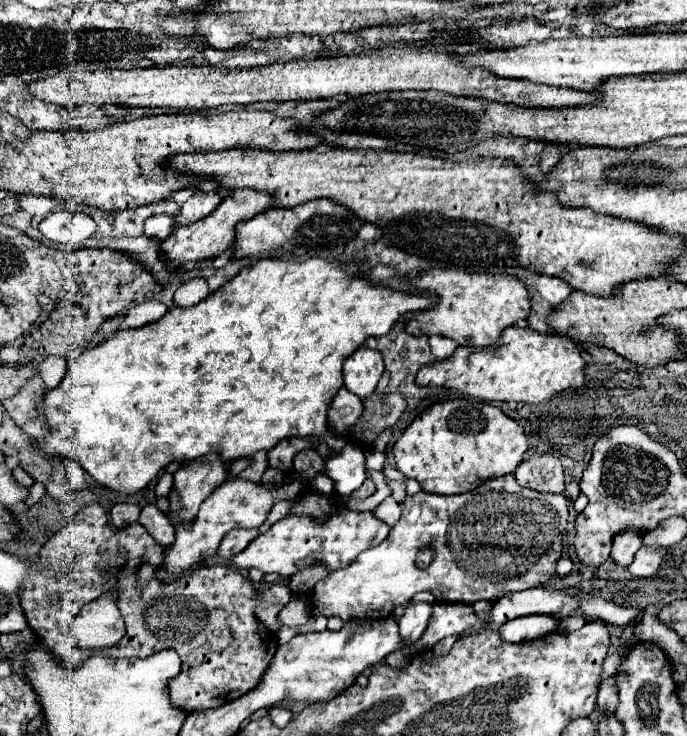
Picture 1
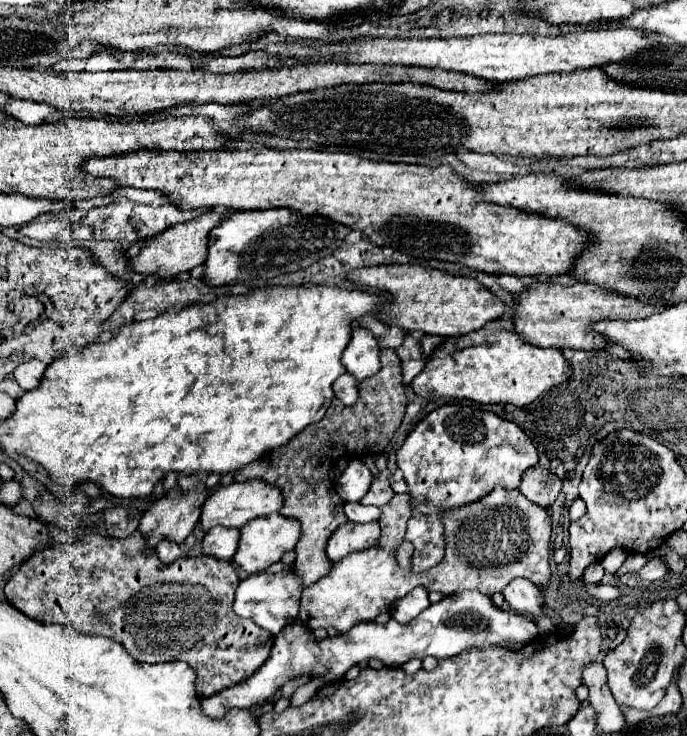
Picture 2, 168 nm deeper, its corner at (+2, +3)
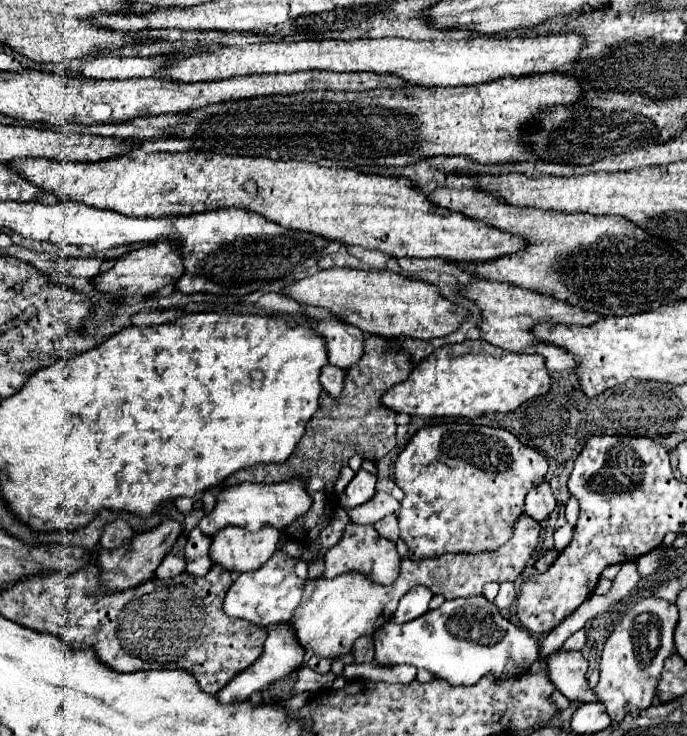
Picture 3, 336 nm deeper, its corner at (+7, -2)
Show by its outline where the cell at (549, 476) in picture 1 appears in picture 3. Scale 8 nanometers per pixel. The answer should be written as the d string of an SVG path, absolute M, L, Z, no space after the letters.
M541 483L537 487L533 487L527 497L525 497L525 513L529 517L533 517L535 521L543 521L545 517L551 515L551 511L555 509L555 497L551 493L549 483Z

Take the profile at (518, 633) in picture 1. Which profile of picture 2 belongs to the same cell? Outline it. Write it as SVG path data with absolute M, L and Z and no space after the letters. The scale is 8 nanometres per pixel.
M474 590L446 596L442 602L428 606L410 624L398 624L394 618L390 618L390 622L386 624L362 622L346 634L324 638L320 642L312 638L312 632L304 624L290 622L274 638L270 660L266 660L266 664L262 664L262 668L258 668L258 672L254 672L250 680L244 680L234 688L224 688L214 696L204 698L202 712L210 718L222 718L224 712L228 712L230 708L252 708L254 704L270 700L278 688L298 676L324 676L328 682L342 680L354 664L372 658L380 660L384 666L402 666L412 658L422 660L426 656L446 660L470 648L482 650L488 646L500 646L508 650L520 650L536 636L538 628L526 616L500 610L492 604L490 596Z

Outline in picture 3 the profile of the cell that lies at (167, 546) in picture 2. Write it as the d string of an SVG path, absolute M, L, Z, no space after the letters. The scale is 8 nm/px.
M165 557L161 561L161 565L157 567L157 577L159 579L169 579L169 577L175 577L179 573L185 571L185 559L179 559L179 557Z

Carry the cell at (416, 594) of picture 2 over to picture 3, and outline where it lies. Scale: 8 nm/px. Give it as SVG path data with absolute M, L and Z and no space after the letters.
M417 587L417 589L411 589L401 601L399 601L399 607L393 615L393 621L395 623L405 623L405 621L411 621L411 619L417 619L421 617L427 609L429 609L429 601L431 601L433 593L425 587Z

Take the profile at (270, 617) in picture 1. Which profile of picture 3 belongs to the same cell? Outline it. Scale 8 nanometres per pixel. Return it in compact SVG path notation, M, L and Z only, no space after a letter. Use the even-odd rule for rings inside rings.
M277 551L273 559L269 559L261 569L253 573L241 573L231 585L231 589L227 591L225 605L223 605L225 613L229 617L247 619L249 623L263 629L275 623L287 623L299 605L304 592L304 581L293 571L295 561L297 559L285 555L283 551ZM235 589L241 593L235 593Z

